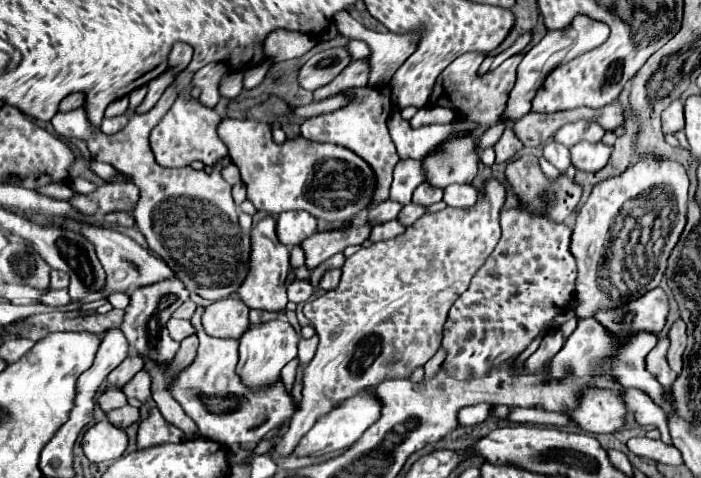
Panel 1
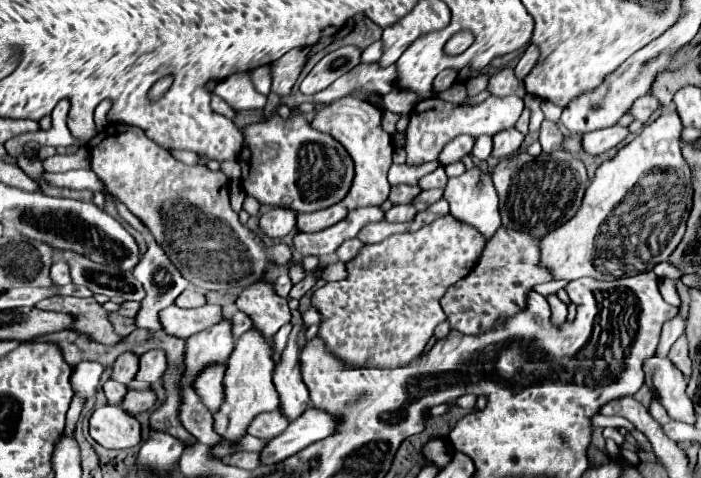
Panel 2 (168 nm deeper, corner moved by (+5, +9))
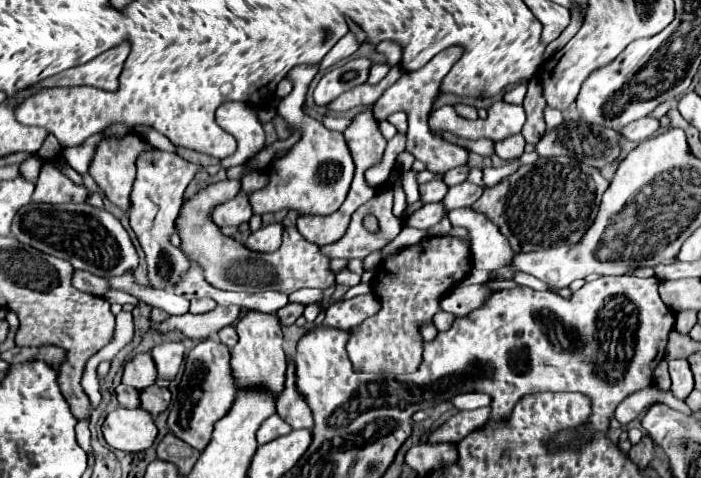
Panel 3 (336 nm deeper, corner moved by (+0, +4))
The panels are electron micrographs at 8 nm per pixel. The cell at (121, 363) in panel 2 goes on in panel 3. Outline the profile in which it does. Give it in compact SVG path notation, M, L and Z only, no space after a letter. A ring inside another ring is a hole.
M137 354L133 360L125 364L123 372L123 384L133 386L137 390L143 390L151 386L157 378L157 368L151 358L151 354Z

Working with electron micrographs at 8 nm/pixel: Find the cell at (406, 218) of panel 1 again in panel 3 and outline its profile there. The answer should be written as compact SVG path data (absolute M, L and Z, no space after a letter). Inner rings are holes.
M463 182L457 186L451 186L447 196L443 198L443 204L447 210L455 210L461 206L473 206L477 202L477 198L481 198L483 188L473 184L473 182Z

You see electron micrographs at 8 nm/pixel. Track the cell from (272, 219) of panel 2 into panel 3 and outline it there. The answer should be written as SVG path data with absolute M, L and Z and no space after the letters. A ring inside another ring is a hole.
M269 224L257 232L251 232L251 236L245 240L245 248L263 254L275 252L281 246L281 234L283 234L281 224Z

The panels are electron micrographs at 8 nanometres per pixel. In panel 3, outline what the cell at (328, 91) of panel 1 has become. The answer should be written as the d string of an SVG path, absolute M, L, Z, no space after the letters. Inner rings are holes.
M393 66L389 70L389 74L377 84L377 86L371 86L371 84L361 84L345 94L341 94L337 100L333 100L327 110L331 112L345 112L345 110L351 110L355 106L369 106L369 104L375 104L379 100L379 96L391 86L397 82L397 78L403 74L401 66Z

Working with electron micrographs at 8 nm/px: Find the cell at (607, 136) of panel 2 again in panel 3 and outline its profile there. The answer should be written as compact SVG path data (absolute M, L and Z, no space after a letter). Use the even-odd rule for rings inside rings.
M645 116L645 118L625 126L621 130L621 134L625 140L645 140L645 138L653 136L657 132L657 128L659 128L659 120L653 116Z

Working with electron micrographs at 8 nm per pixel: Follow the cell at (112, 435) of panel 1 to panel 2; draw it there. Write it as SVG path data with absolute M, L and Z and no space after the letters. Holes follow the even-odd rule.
M104 405L90 417L90 437L106 449L128 449L140 443L140 423L118 405Z

